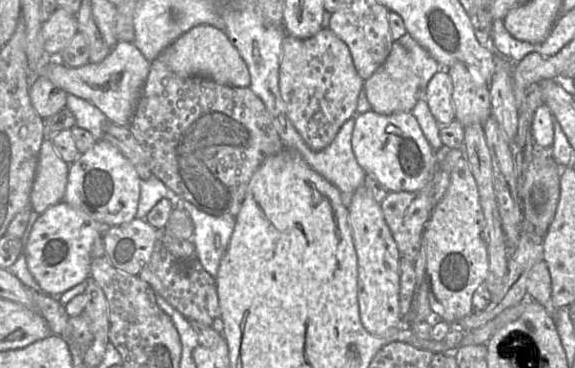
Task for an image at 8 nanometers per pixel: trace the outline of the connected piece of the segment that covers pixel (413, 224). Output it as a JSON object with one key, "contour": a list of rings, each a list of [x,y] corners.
{"contour":[[[431,180],[417,191],[389,192],[380,205],[401,256],[413,260],[414,265],[425,226],[437,205]]]}

